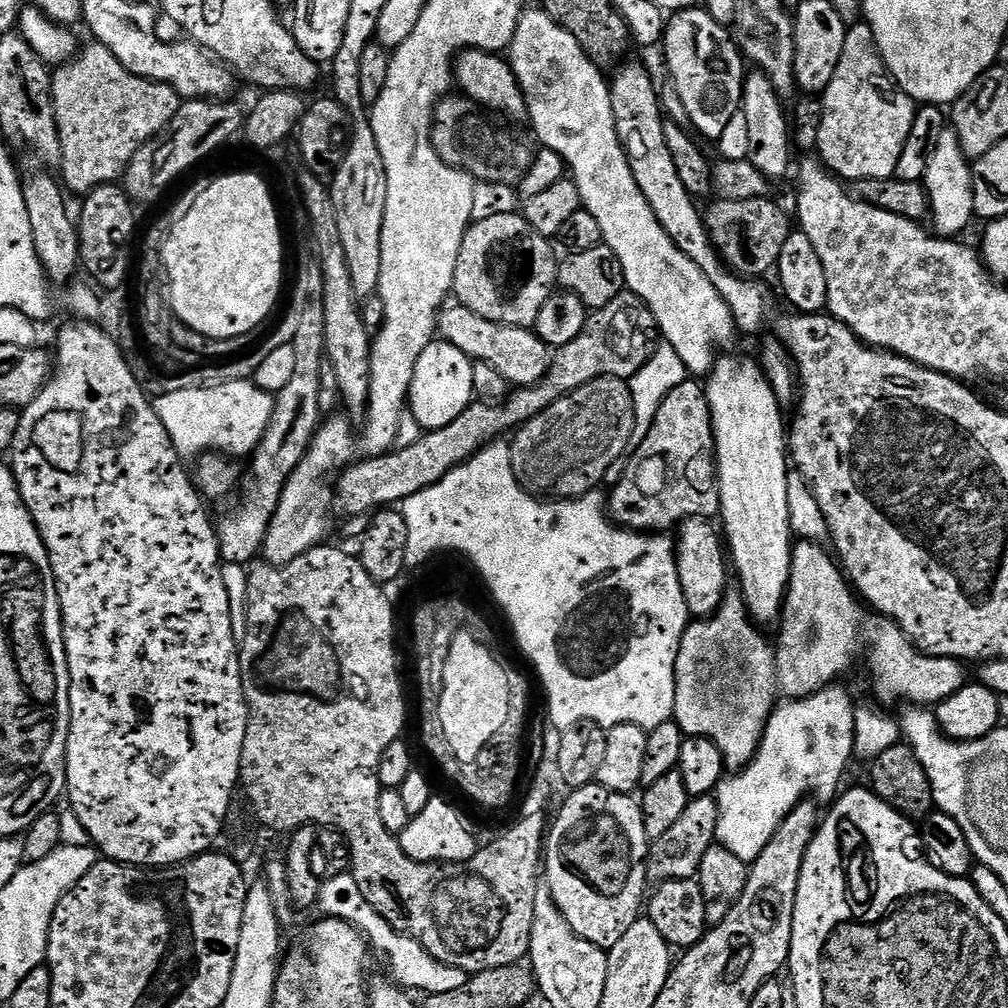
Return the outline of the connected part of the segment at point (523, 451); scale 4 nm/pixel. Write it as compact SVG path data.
M598 378L568 396L558 398L546 410L542 410L542 414L530 418L515 429L511 437L513 440L510 440L514 478L530 495L537 498L555 498L557 501L567 502L573 498L587 496L589 492L595 492L601 487L604 475L616 463L621 463L622 457L629 451L637 435L636 427L638 421L634 414L634 398L629 381Z

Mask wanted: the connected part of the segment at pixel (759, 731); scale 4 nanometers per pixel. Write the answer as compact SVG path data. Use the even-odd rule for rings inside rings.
M800 542L792 549L788 591L784 594L784 607L778 617L780 633L776 636L776 649L760 637L761 629L744 610L721 610L707 618L693 619L682 634L674 666L674 722L685 737L701 736L714 742L729 773L735 774L752 763L760 750L764 729L769 727L781 701L785 698L801 700L803 696L812 696L823 688L835 685L839 681L836 679L856 660L856 651L860 648L861 605L858 602L856 605L852 598L853 591L837 561L820 548L821 545L816 542Z

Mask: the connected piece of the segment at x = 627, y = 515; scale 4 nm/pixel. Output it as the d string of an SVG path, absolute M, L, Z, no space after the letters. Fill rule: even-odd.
M695 379L682 381L658 406L658 414L647 425L648 433L639 437L634 451L623 465L624 473L607 497L606 508L617 525L641 534L664 534L685 520L712 518L720 511L720 489L716 479L716 443L712 437L712 415L705 389Z

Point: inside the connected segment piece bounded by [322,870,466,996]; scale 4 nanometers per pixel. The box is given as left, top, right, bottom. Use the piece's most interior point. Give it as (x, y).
(414, 967)

